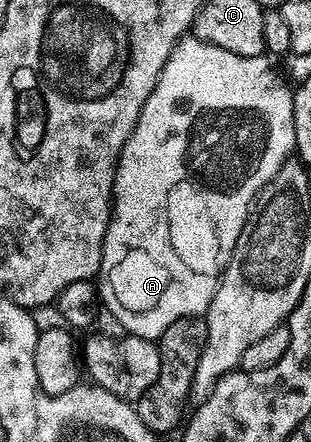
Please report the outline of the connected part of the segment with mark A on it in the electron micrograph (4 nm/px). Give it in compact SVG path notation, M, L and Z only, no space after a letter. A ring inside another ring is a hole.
M184 37L176 43L173 53L169 53L169 61L159 74L153 93L149 93L149 101L139 114L137 125L128 137L123 152L119 155L119 163L115 166L115 194L111 200L111 220L103 238L103 256L97 276L97 286L102 306L113 313L113 317L121 320L128 335L136 335L138 339L157 341L178 319L199 317L206 312L213 301L219 279L227 268L229 257L237 245L237 237L241 237L241 229L247 223L247 217L253 204L258 200L263 186L281 169L286 159L292 158L295 151L295 130L293 129L292 88L287 88L288 80L271 68L272 60L258 55L257 57L241 57L237 53L229 53L225 49L217 49L205 41L194 37Z

